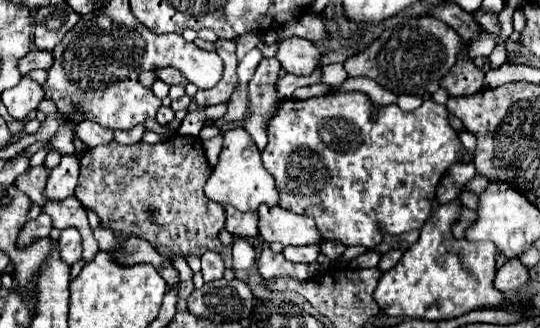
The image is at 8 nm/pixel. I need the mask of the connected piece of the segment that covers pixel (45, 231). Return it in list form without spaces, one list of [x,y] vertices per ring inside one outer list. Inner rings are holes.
[[[42,213],[38,219],[32,219],[28,221],[28,229],[24,231],[24,241],[28,241],[28,237],[48,237],[50,235],[50,229],[52,229],[52,219]]]

